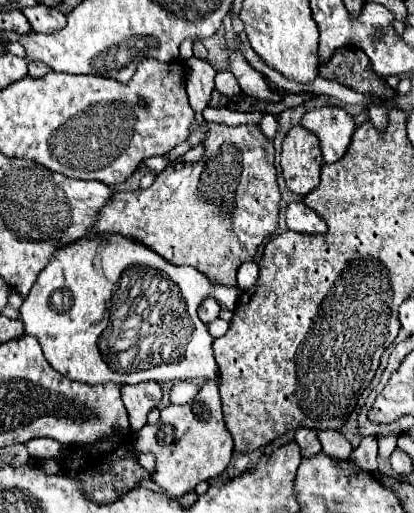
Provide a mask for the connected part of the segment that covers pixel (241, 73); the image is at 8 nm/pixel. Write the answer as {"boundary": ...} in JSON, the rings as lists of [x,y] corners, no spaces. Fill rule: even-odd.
{"boundary":[[[227,48],[227,52],[229,52],[231,72],[237,78],[237,84],[239,84],[243,94],[257,98],[257,100],[263,100],[263,102],[281,102],[283,100],[277,92],[273,92],[269,88],[269,84],[265,82],[265,76],[255,72],[239,52],[233,52],[229,48]]]}

